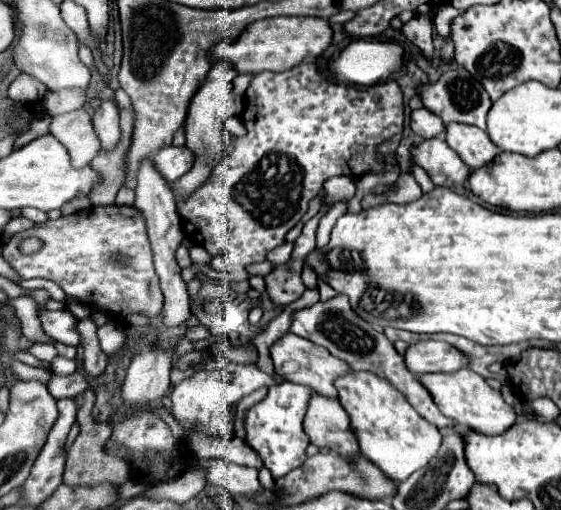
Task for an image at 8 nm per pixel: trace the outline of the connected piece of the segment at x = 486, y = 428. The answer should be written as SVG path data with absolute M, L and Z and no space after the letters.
M460 369L452 373L424 373L418 375L418 381L428 389L436 407L462 427L474 429L484 435L500 435L518 419L514 409L502 399L502 393L492 389L484 381L484 377L474 373L472 369Z

